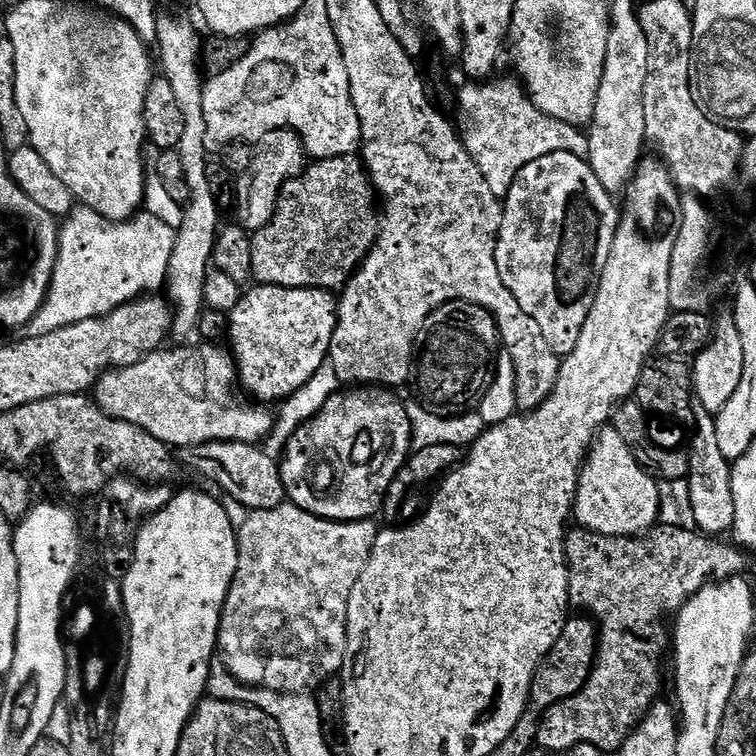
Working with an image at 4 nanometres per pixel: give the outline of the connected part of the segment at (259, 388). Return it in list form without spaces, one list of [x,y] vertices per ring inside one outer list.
[[[269,284],[249,287],[228,317],[227,339],[232,340],[230,355],[238,373],[239,387],[243,391],[245,388],[253,401],[283,402],[306,386],[306,382],[310,382],[310,378],[314,378],[329,359],[328,351],[336,329],[337,307],[337,297],[321,288],[283,288]]]

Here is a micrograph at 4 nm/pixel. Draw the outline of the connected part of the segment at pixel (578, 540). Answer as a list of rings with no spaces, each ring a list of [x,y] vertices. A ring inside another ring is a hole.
[[[579,526],[573,527],[567,533],[564,554],[568,566],[568,598],[573,609],[583,610],[596,621],[596,662],[581,692],[565,700],[559,700],[539,717],[535,743],[540,743],[548,752],[557,751],[556,753],[560,754],[579,744],[594,746],[602,754],[615,753],[617,748],[624,745],[633,728],[652,709],[653,698],[656,697],[648,697],[648,692],[652,696],[660,692],[664,616],[671,617],[679,613],[681,606],[707,584],[727,580],[729,576],[739,576],[745,571],[745,553],[731,543],[720,543],[724,542],[696,530],[663,526],[653,527],[638,536],[603,536],[585,532]]]

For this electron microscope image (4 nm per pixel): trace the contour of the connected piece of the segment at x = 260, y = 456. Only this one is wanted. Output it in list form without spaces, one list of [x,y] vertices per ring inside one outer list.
[[[215,440],[202,446],[179,449],[178,460],[181,465],[189,464],[210,483],[217,484],[230,499],[237,500],[244,510],[270,510],[285,503],[286,493],[280,477],[279,463],[268,457],[263,447]]]

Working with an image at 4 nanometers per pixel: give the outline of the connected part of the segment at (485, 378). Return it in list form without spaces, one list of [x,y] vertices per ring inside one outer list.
[[[451,300],[449,304],[435,308],[420,327],[414,349],[416,396],[425,410],[452,417],[479,405],[494,371],[494,353],[499,339],[500,327],[482,306],[465,300]]]

